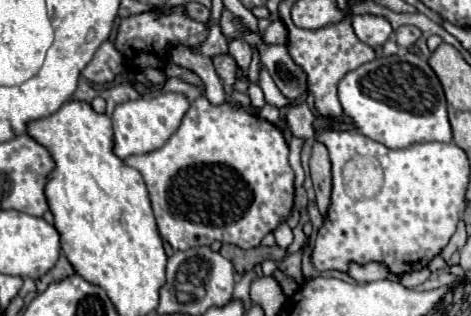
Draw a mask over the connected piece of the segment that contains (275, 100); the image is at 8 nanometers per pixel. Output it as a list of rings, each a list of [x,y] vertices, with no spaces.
[[[261,68],[261,82],[259,82],[261,90],[263,90],[263,96],[265,96],[265,102],[277,110],[283,110],[287,106],[293,104],[293,100],[287,100],[279,88],[275,88],[275,82],[271,80],[271,76],[265,72],[265,68]]]

